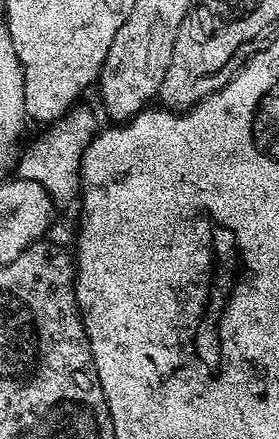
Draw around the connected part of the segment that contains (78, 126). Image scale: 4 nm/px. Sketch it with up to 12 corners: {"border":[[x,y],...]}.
{"border":[[73,107],[16,164],[53,205],[75,217],[80,166],[98,131]]}

